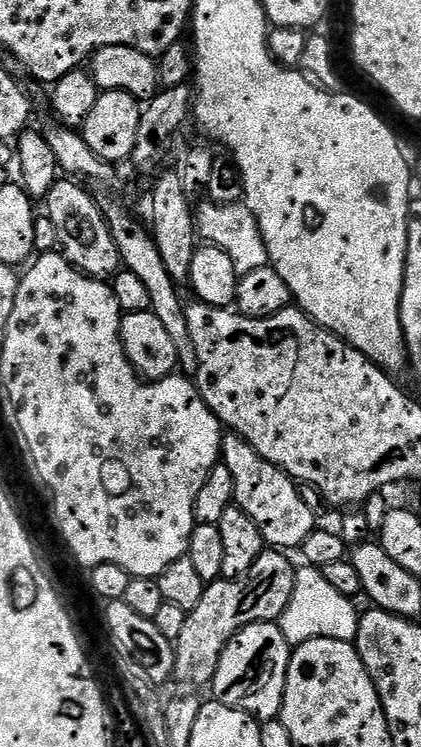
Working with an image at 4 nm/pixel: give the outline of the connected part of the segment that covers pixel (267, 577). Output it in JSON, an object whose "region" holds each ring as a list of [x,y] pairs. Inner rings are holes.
{"region":[[[265,550],[258,558],[258,562],[254,562],[254,566],[250,566],[250,570],[245,576],[240,576],[236,580],[221,578],[211,581],[205,587],[202,602],[198,602],[198,606],[194,606],[194,610],[188,613],[186,626],[182,626],[182,634],[174,641],[176,649],[174,676],[177,681],[180,679],[184,684],[211,685],[214,670],[218,670],[218,658],[222,658],[222,650],[226,650],[226,642],[230,642],[230,638],[234,638],[234,634],[238,634],[238,630],[251,624],[279,621],[290,602],[290,594],[294,594],[297,570],[297,565],[291,564],[284,556],[287,555],[280,550]]]}

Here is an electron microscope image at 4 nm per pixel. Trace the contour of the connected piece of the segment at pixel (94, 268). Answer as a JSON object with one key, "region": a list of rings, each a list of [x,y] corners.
{"region":[[[72,178],[57,180],[46,198],[48,220],[56,231],[62,255],[84,275],[93,276],[96,280],[108,280],[122,268],[118,246],[114,242],[114,234],[110,234],[110,226],[102,214],[97,197],[92,197],[83,186],[83,183]]]}

